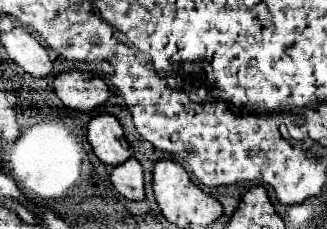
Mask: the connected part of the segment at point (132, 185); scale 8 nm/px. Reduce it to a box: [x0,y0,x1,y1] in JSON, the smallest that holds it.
[112,159,144,199]

